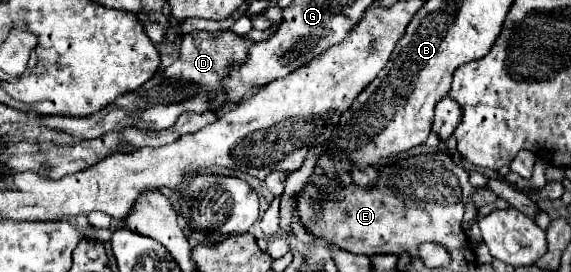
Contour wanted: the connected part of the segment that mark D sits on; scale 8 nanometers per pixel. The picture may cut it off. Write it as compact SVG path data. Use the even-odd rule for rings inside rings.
M188 32L182 36L180 58L152 76L146 84L138 90L126 92L118 96L110 106L98 110L90 116L44 116L38 118L40 126L50 130L60 130L70 136L78 136L84 140L100 138L114 128L134 126L140 130L164 130L166 126L174 124L174 120L184 112L204 112L210 108L210 102L222 102L222 84L220 80L226 78L232 60L246 60L246 48L252 46L252 40L246 40L234 32L210 34L210 32Z

